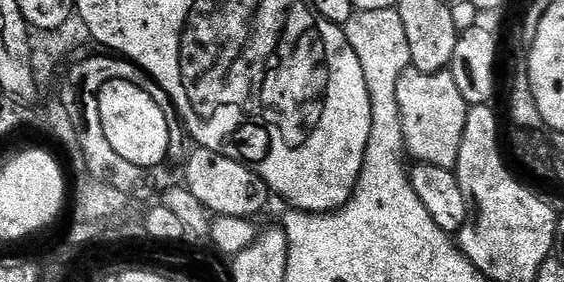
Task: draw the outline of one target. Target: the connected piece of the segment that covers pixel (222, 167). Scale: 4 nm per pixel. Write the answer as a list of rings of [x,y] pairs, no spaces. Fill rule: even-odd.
[[[196,146],[195,152],[187,159],[187,180],[185,186],[197,197],[200,205],[216,216],[228,215],[233,218],[250,220],[267,203],[269,192],[265,181],[246,163],[213,153],[209,149]]]

